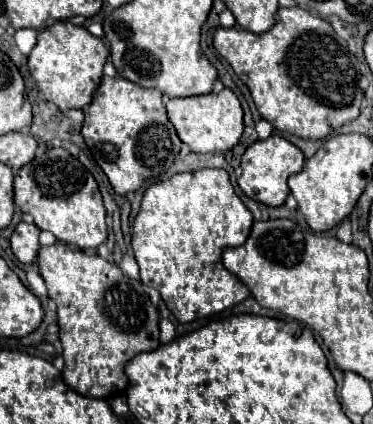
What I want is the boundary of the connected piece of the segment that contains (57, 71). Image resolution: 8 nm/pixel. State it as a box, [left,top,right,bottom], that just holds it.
[29,20,109,110]

